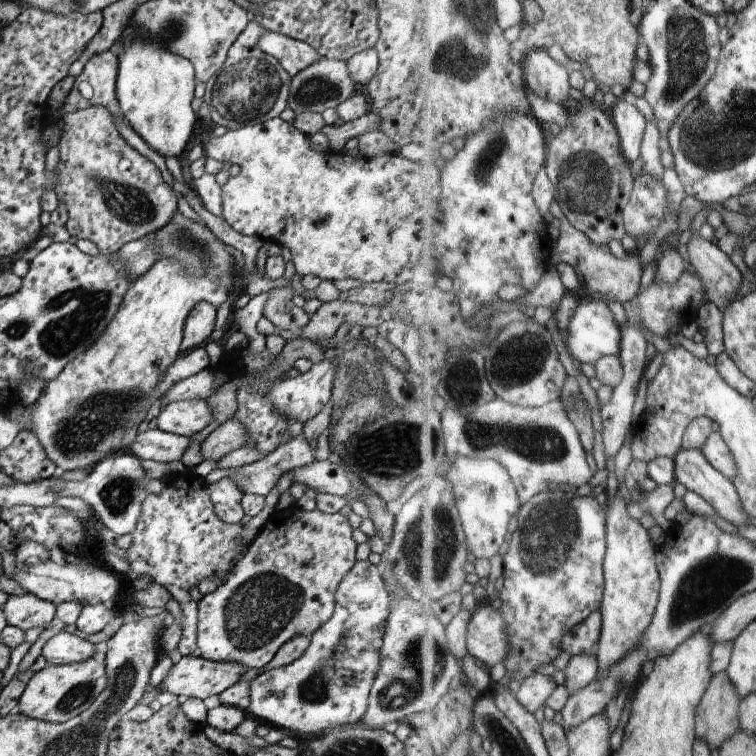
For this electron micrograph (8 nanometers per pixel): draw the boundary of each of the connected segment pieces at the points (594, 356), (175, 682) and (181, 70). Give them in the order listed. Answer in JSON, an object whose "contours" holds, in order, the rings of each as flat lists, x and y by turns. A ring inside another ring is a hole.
{"contours":[[[593,298,583,303,572,321,572,336,568,339,569,347,582,362,596,364,608,355,621,355,623,351,624,328,616,318,610,302]],[[186,655,179,662,174,662,159,686,162,692,176,694,180,700,188,697,204,700,240,681,246,671,244,665,234,661,213,661]],[[133,29,124,30,122,40,116,79,121,114,154,152,164,158,176,158,186,150,196,124,196,113,190,105,196,79,193,64,145,35,136,35]]]}

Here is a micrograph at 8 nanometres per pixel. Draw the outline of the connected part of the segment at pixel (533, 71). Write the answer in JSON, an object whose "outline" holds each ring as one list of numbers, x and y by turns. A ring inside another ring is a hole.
{"outline":[[547,49,533,51,524,65,526,80,536,94,562,104,572,98,571,68,554,60]]}

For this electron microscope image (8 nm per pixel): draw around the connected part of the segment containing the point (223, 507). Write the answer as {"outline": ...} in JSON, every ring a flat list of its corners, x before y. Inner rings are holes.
{"outline":[[228,477,221,478,218,482,207,486,217,517,227,523,240,523,245,512,241,505,243,492]]}

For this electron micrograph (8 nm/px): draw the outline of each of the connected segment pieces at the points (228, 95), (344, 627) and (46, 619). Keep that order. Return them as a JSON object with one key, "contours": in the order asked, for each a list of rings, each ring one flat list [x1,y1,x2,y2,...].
{"contours":[[[251,20,228,49,222,68,205,82,203,102,208,105,214,125,237,129,278,117,287,107,292,77,280,61,260,50,260,24]],[[366,560,355,561,335,590,335,605,332,616,309,637,310,644,304,654,290,664,274,667,259,674,251,682,248,716,260,724,284,730,300,739,320,736,322,733,344,725,360,723,368,706,369,692,380,664,380,649,391,613,391,598,383,573]],[[28,593,24,596,9,595,3,611,8,625,27,631,54,623,56,609,55,604]]]}

